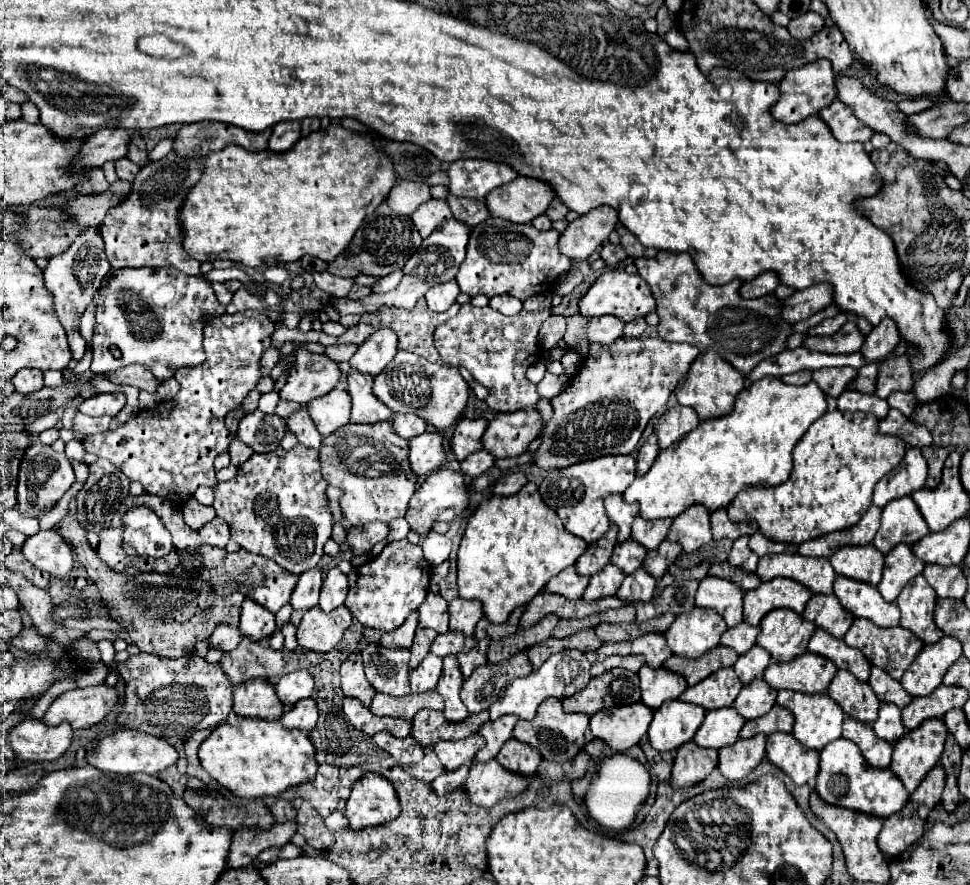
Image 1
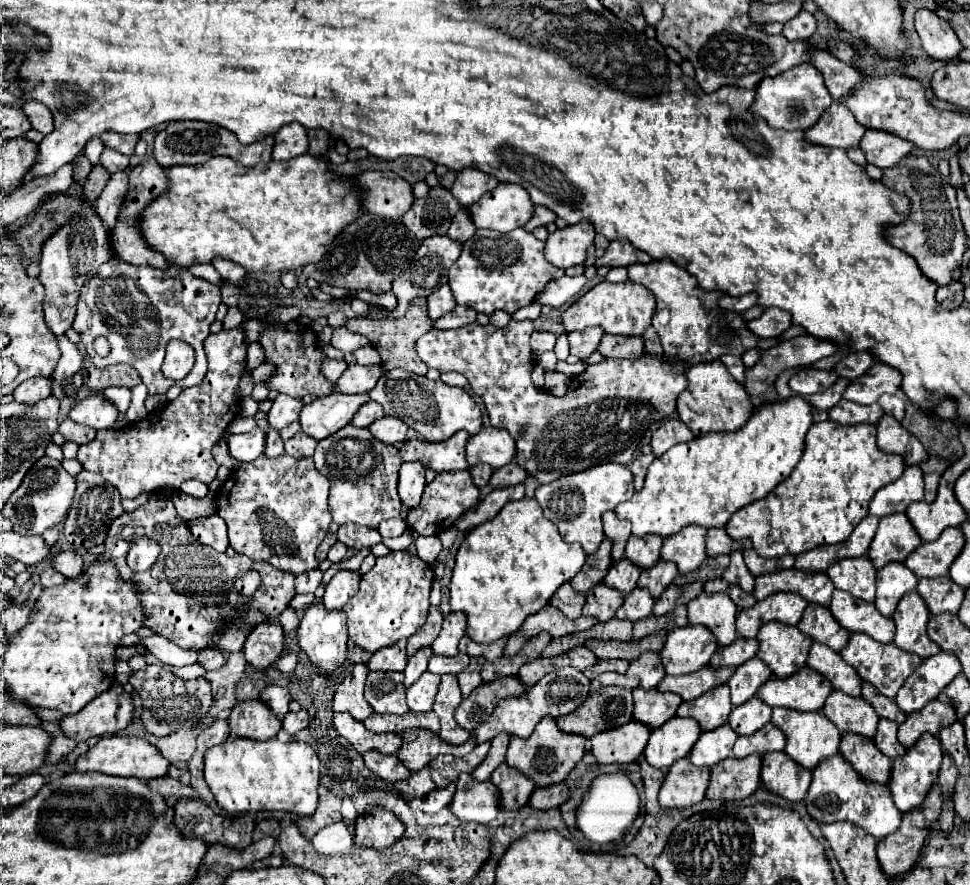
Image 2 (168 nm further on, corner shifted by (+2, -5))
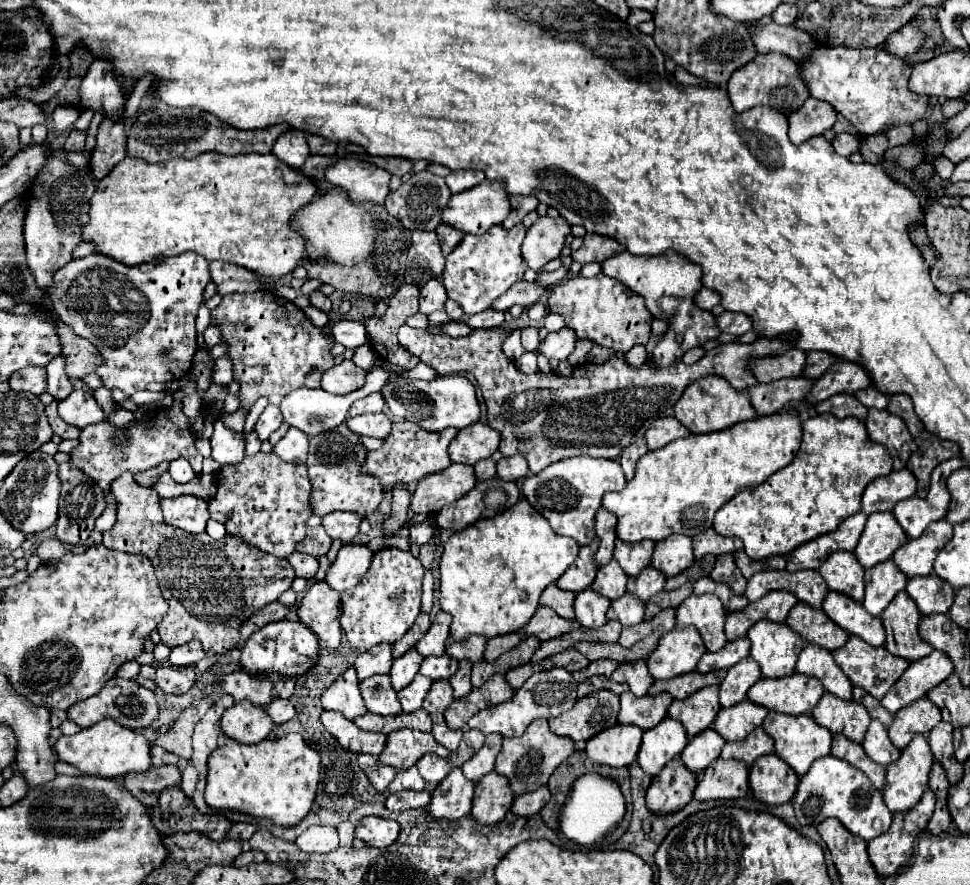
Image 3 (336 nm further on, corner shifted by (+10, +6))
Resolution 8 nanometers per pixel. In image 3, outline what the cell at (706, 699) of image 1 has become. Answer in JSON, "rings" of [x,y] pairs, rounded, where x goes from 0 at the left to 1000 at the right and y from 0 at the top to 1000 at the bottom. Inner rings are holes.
{"rings":[[[735,774],[735,776],[723,779],[721,783],[714,783],[704,792],[694,792],[690,801],[690,810],[698,812],[706,821],[710,833],[716,833],[729,821],[733,821],[741,801],[743,801],[741,774]]]}

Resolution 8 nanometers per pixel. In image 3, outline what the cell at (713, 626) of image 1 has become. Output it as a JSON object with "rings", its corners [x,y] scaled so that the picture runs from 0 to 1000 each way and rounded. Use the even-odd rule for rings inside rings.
{"rings":[[[696,708],[679,722],[679,731],[667,745],[667,754],[677,769],[694,767],[716,758],[716,751],[725,738],[725,724],[716,711]]]}

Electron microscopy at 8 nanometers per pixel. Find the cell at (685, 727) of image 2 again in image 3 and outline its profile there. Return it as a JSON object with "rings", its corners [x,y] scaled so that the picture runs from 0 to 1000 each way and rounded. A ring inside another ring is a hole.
{"rings":[[[686,810],[675,824],[663,828],[657,862],[667,876],[675,878],[692,858],[702,853],[706,842],[708,828],[704,828],[704,821],[698,815]]]}

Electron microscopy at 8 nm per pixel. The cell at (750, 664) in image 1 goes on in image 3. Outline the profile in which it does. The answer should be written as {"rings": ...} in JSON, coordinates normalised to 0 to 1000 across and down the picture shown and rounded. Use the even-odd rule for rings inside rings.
{"rings":[[[774,742],[756,751],[743,772],[743,783],[741,783],[743,799],[756,799],[762,792],[766,792],[770,788],[772,776],[778,774],[782,767],[785,767],[782,751],[778,751],[778,747],[774,747]]]}

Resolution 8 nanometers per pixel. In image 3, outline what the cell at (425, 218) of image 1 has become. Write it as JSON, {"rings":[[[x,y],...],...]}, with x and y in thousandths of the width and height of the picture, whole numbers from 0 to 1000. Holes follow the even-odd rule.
{"rings":[[[434,193],[430,198],[424,198],[409,216],[401,218],[397,225],[397,236],[401,243],[405,243],[407,247],[411,247],[420,259],[428,261],[448,261],[448,256],[453,254],[453,243],[457,241],[461,227],[465,223],[465,216],[461,214],[457,200],[451,200],[442,193]]]}

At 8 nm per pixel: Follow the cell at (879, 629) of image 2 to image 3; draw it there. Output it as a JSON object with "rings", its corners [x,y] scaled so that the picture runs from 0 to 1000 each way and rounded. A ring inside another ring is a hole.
{"rings":[[[855,668],[848,679],[848,690],[859,704],[863,704],[877,718],[888,720],[892,727],[900,731],[908,731],[912,727],[912,711],[908,699],[898,697],[888,684],[881,684],[881,679],[877,679],[875,675]]]}

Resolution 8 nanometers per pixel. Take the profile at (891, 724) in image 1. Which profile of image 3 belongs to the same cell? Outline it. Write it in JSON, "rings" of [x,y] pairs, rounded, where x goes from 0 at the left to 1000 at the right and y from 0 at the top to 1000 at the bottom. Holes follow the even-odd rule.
{"rings":[[[898,815],[892,837],[888,842],[890,842],[890,849],[894,851],[894,855],[910,867],[925,860],[929,853],[929,849],[923,846],[923,842],[919,840],[914,824],[910,819],[906,819],[906,815]]]}

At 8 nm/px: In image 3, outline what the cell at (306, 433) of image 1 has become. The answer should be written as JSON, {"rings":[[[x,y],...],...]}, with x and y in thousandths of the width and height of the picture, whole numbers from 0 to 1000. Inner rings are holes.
{"rings":[[[298,485],[296,492],[281,505],[281,510],[292,519],[300,523],[314,523],[316,521],[316,501],[319,494],[308,489],[306,485]]]}

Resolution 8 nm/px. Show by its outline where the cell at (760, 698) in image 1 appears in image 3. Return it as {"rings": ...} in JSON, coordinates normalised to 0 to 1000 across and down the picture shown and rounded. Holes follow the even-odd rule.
{"rings":[[[768,790],[762,797],[756,797],[754,801],[743,801],[735,817],[735,824],[747,837],[764,837],[778,821],[782,821],[789,810],[791,801],[782,801],[782,797],[774,797],[774,792]]]}

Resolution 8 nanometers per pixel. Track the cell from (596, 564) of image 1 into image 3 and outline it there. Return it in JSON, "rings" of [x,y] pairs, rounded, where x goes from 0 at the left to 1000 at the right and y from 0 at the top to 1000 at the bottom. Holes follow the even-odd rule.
{"rings":[[[615,609],[609,611],[609,616],[599,618],[597,629],[593,632],[593,638],[589,638],[589,643],[585,643],[585,647],[580,647],[580,652],[574,656],[574,663],[580,668],[591,668],[591,670],[599,670],[599,668],[607,666],[615,650],[615,638],[611,634],[611,627],[615,620],[618,620]]]}

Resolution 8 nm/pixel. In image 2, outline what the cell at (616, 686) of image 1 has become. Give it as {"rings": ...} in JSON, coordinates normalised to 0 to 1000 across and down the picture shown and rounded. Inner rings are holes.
{"rings":[[[624,775],[605,786],[591,805],[576,809],[574,820],[580,827],[601,829],[609,834],[613,827],[636,823],[653,811],[653,786],[648,777]]]}

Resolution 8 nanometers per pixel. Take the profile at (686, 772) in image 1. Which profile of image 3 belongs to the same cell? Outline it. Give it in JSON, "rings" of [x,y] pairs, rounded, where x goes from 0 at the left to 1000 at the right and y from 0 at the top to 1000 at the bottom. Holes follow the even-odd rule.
{"rings":[[[696,855],[696,860],[692,860],[692,864],[688,864],[667,892],[665,907],[669,916],[684,923],[704,914],[714,903],[716,882],[719,878],[712,878],[712,873],[700,864],[700,855]]]}

